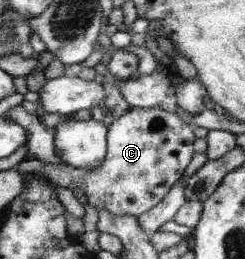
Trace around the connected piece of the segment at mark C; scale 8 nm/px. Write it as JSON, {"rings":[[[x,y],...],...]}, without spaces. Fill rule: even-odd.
{"rings":[[[131,107],[108,126],[108,154],[100,167],[78,171],[69,165],[31,158],[18,163],[16,168],[21,175],[44,174],[53,185],[71,191],[77,189],[80,176],[85,183],[81,189],[91,206],[101,206],[117,216],[139,217],[159,204],[183,176],[195,152],[193,142],[193,128],[181,122],[178,115],[163,108]]]}

